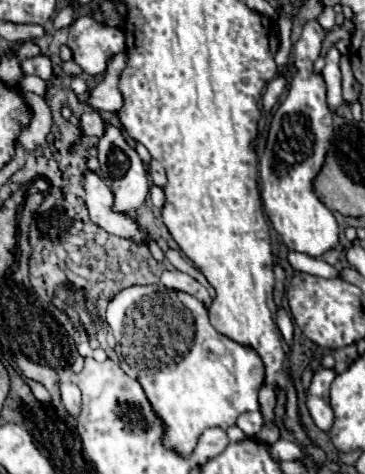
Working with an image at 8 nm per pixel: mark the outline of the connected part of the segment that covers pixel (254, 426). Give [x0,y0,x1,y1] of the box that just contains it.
[236,411,262,437]

